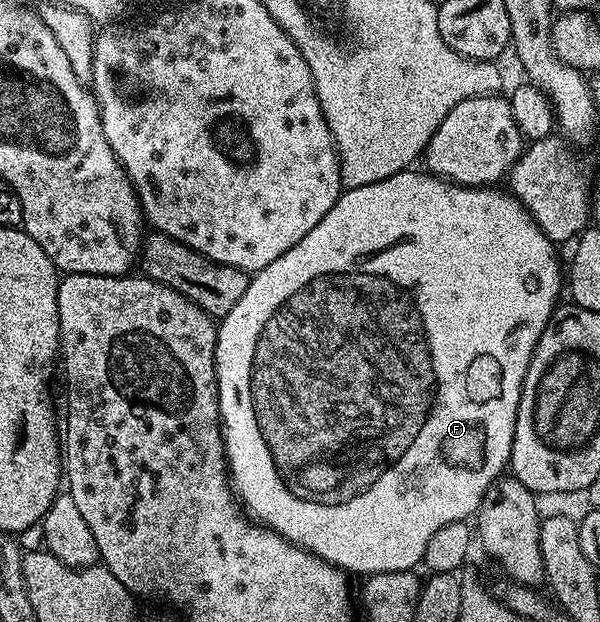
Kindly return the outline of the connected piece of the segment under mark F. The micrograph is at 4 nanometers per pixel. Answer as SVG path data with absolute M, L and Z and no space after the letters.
M406 170L395 174L391 178L383 178L383 182L371 182L371 186L359 186L342 191L341 197L327 210L327 214L291 250L287 250L275 262L267 267L252 273L247 290L231 310L220 317L217 324L217 345L215 346L215 374L217 375L217 405L221 415L221 438L225 442L225 459L227 461L227 476L231 481L231 487L236 499L243 505L244 511L256 523L278 532L285 540L299 547L313 552L319 558L323 558L328 564L344 570L346 573L365 572L407 572L416 569L422 563L427 541L431 534L439 530L439 526L447 526L456 520L468 521L476 513L481 505L483 494L492 486L494 480L509 468L509 455L513 445L515 428L515 414L519 406L519 394L523 386L523 378L527 374L527 366L533 357L535 346L543 334L543 330L549 325L549 319L553 309L559 303L557 295L563 292L563 268L557 265L555 245L543 234L540 226L533 221L531 214L508 191L496 192L493 186L480 186L478 188L466 188L464 184L452 183L436 174L428 171L413 172Z

